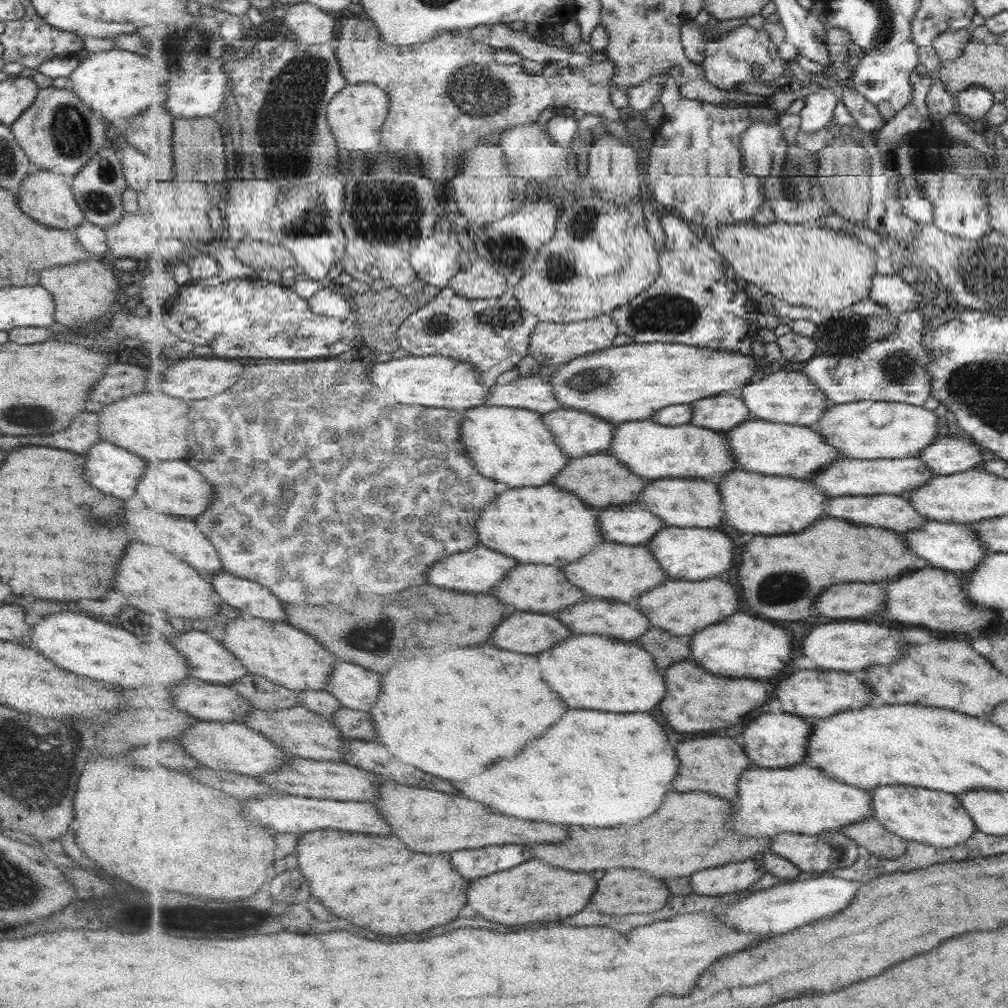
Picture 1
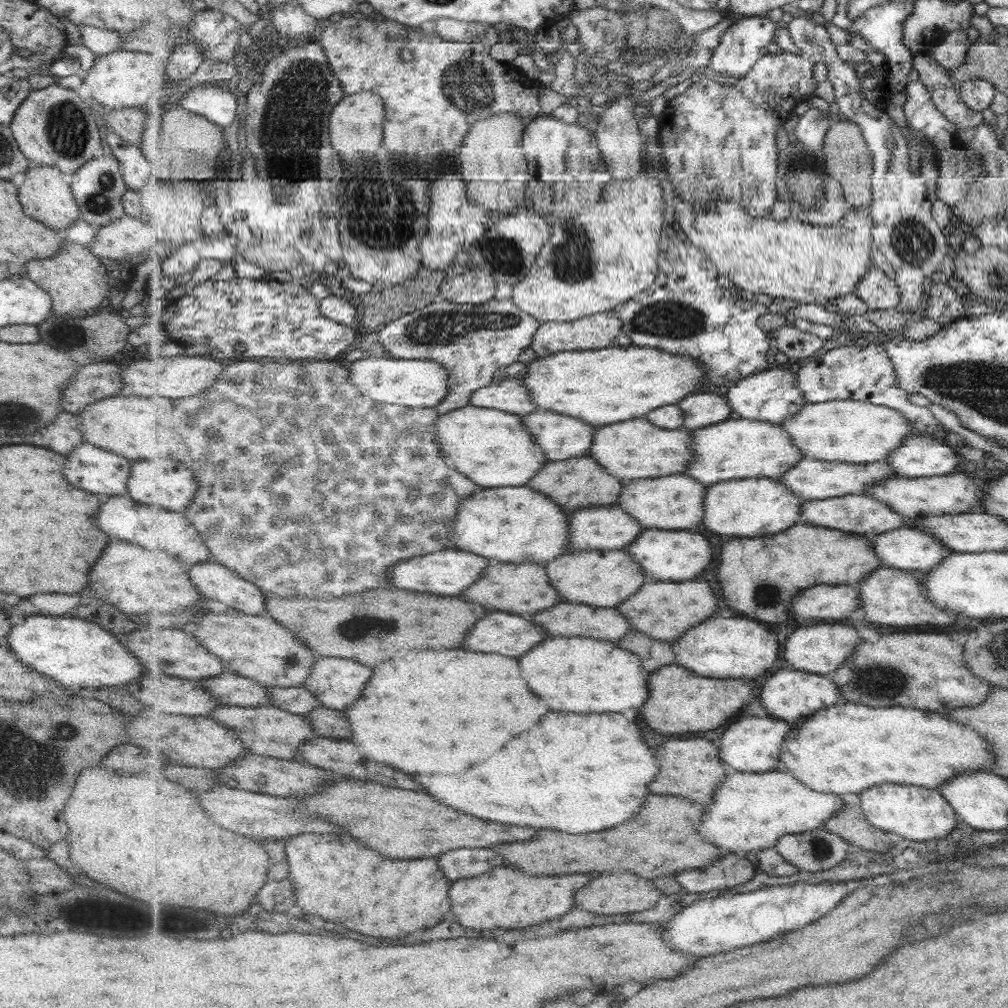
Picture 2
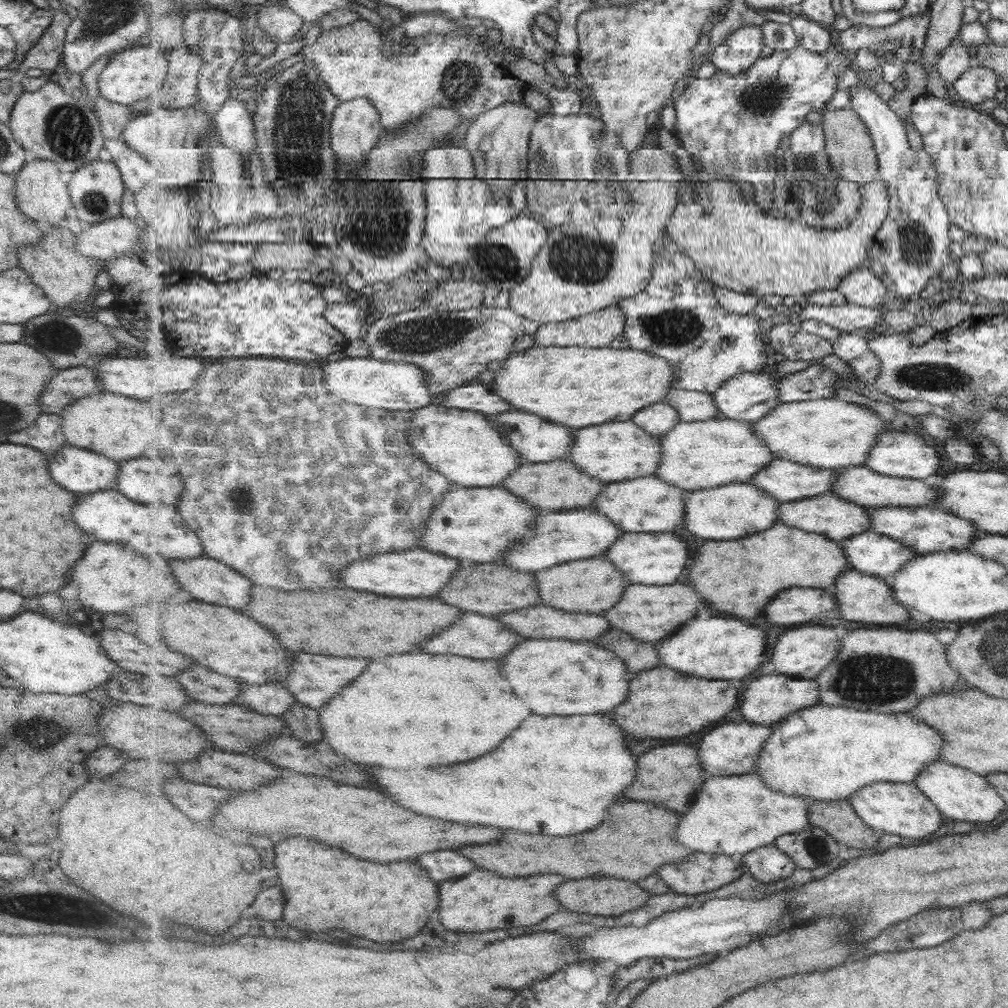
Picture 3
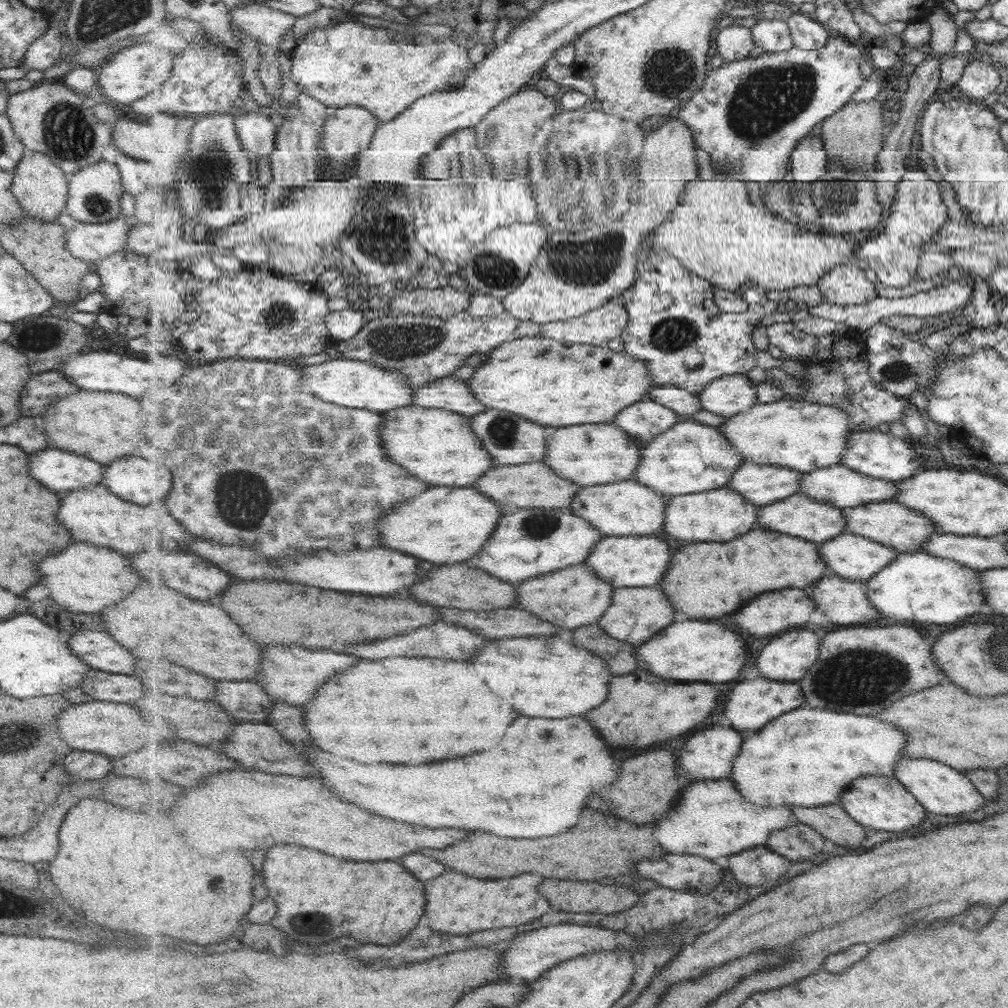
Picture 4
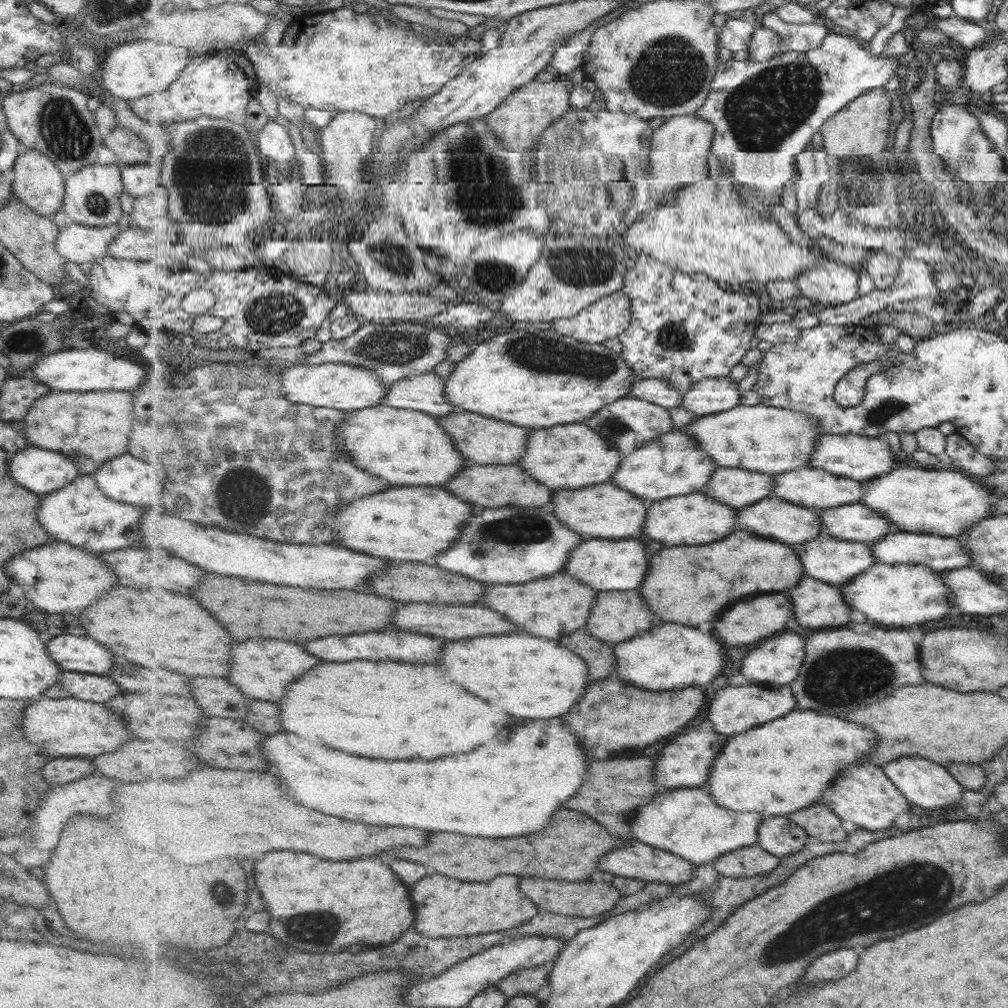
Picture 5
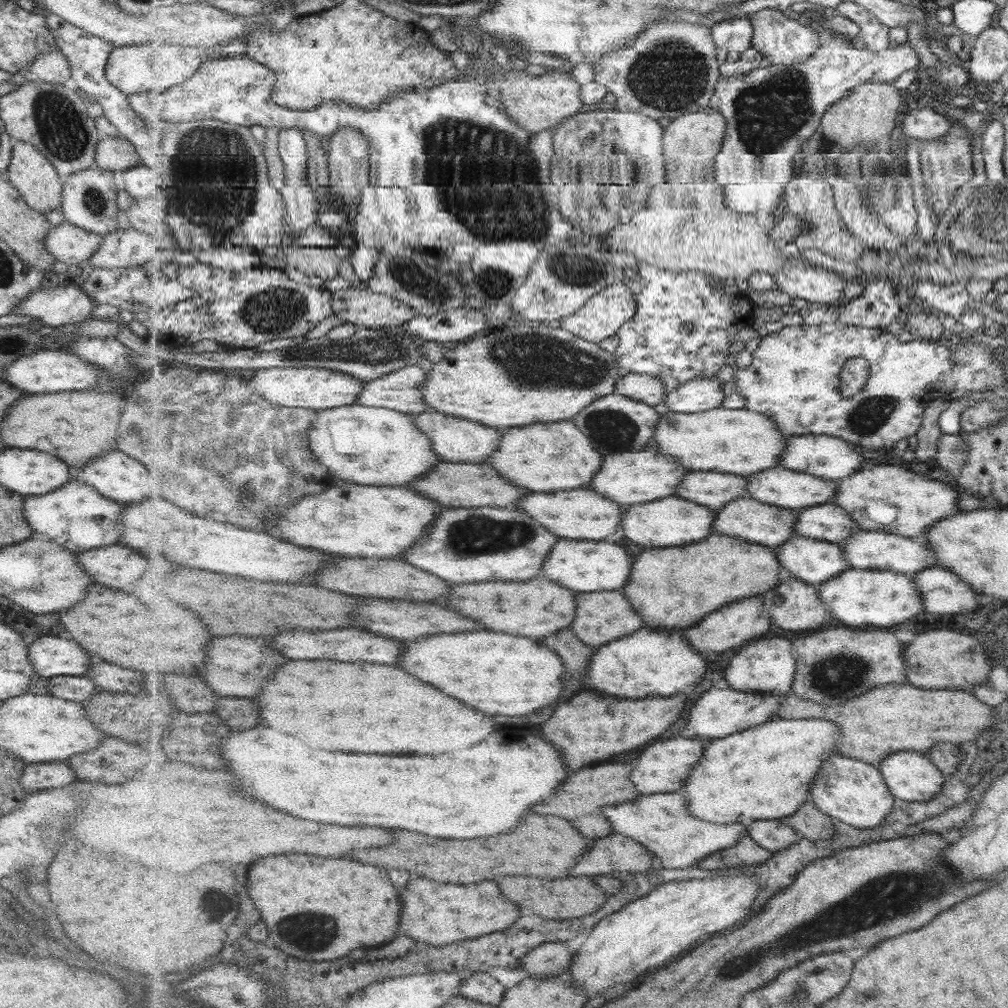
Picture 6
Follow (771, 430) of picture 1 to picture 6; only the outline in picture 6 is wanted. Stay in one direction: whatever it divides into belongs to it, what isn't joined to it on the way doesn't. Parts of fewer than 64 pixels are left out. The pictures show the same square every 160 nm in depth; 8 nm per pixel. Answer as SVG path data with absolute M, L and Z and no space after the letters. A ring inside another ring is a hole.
M653 440L644 451L630 450L608 454L604 457L604 465L600 473L588 488L627 508L629 505L644 504L675 495L687 474L690 473L687 469L675 457L660 452L658 444Z

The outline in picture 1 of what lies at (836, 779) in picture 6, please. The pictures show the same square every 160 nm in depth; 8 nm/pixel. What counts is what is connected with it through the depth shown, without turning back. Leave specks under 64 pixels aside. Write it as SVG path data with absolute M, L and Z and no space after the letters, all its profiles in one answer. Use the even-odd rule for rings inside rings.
M911 785L879 786L872 790L874 817L906 841L919 842L936 848L951 848L971 837L975 824L954 795Z

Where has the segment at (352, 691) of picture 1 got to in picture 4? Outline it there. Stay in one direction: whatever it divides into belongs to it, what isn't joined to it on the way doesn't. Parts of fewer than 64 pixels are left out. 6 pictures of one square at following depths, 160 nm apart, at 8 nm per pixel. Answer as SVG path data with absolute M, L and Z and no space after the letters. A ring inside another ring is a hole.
M267 646L263 648L263 664L255 682L259 683L276 702L286 702L296 707L307 706L317 696L318 690L335 674L345 672L349 666L357 664L361 658L325 650L309 650L301 646Z

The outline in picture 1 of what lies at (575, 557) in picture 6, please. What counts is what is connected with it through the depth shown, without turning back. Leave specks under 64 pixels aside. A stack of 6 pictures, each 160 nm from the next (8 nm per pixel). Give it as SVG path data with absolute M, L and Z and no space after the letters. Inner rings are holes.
M667 525L647 546L655 558L665 566L669 578L683 580L705 580L719 576L735 566L735 540L719 530L705 530L697 527L678 527Z

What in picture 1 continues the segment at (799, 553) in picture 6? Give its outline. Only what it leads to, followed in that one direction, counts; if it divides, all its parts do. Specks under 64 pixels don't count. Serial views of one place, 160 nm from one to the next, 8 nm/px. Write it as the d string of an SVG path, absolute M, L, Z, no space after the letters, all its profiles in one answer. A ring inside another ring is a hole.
M928 521L927 524L905 533L909 548L929 565L950 573L973 570L989 552L980 541L978 534L966 524Z

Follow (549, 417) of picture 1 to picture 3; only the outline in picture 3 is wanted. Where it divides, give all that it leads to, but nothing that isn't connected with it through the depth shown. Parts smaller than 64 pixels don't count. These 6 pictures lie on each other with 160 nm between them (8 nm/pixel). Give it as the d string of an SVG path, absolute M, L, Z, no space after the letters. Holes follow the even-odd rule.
M513 410L490 417L490 423L502 435L506 442L522 454L524 462L551 462L559 458L569 458L571 442L574 441L574 431L568 426L551 422L538 414Z

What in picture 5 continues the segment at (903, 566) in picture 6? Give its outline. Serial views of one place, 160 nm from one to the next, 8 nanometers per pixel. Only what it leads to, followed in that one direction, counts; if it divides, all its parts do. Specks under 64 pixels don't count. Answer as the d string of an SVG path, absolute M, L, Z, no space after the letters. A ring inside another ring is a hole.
M892 530L885 538L872 544L871 548L879 563L888 565L895 563L925 565L938 573L945 570L969 567L972 564L972 559L965 550L965 547L953 537Z

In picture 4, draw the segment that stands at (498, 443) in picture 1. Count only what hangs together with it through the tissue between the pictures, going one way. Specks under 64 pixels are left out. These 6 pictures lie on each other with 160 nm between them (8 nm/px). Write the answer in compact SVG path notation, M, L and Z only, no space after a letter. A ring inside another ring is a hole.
M405 406L382 414L382 437L388 457L431 486L473 487L496 462L470 425L470 418L443 409Z

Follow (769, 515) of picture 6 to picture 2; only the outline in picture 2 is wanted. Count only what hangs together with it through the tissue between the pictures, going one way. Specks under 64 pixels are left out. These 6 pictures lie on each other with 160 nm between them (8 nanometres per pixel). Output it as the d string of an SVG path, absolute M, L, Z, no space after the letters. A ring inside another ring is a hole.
M848 495L847 497L804 501L802 518L803 522L809 525L829 527L851 534L859 533L871 540L878 534L901 528L905 524L905 518L902 514L871 495Z

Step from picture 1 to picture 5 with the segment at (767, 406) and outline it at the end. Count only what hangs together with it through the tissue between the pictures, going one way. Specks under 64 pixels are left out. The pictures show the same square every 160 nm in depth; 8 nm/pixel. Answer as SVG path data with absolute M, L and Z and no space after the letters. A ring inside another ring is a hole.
M729 377L705 378L684 393L685 410L698 416L725 413L741 405L742 392Z

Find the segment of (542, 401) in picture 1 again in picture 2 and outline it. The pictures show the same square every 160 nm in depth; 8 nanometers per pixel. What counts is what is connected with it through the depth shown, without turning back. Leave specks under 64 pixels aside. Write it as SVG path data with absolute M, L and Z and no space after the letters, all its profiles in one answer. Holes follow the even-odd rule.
M520 377L505 378L500 383L492 383L476 390L471 398L471 405L503 410L523 417L538 410L526 382Z

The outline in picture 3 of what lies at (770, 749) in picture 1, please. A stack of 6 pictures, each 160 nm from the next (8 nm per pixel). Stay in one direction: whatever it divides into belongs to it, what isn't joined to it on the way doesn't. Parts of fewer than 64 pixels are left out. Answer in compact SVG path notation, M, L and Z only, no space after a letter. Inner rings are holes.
M725 724L709 732L701 740L700 759L707 775L731 776L758 772L757 759L763 750L765 741L773 734L771 728L759 724Z

